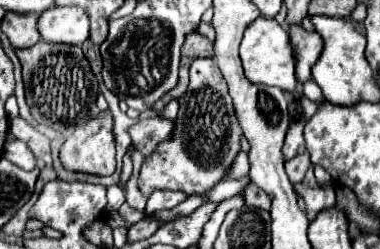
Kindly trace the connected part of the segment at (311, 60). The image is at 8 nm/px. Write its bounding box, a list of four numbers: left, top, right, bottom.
[289,26,323,82]

